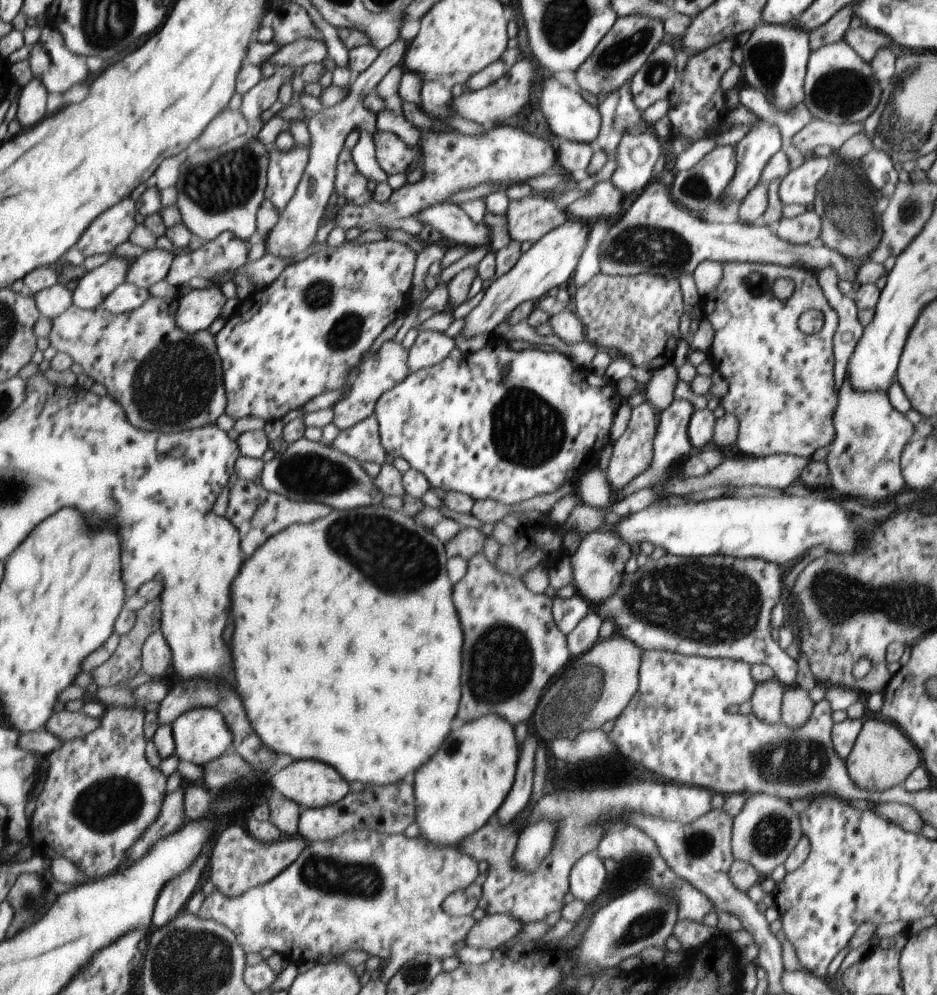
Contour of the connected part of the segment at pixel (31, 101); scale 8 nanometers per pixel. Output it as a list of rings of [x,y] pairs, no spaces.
[[[32,78],[22,89],[18,102],[17,118],[25,128],[37,126],[47,116],[48,88],[38,79]]]

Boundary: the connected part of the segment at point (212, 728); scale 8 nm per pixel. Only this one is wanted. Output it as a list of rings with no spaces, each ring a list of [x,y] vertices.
[[[201,707],[186,712],[172,723],[172,726],[177,746],[175,755],[179,760],[204,767],[233,749],[234,733],[231,732],[230,725],[225,722],[223,714],[216,708]]]

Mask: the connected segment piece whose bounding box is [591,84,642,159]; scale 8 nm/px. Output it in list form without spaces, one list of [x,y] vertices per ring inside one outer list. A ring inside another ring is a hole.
[[[628,84],[607,94],[597,108],[601,114],[601,128],[591,145],[594,150],[607,152],[607,157],[612,159],[624,130],[642,120],[640,111],[633,104]]]

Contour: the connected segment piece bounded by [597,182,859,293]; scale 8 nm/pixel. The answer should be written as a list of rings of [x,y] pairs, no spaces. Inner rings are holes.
[[[663,183],[647,184],[639,196],[630,204],[629,209],[607,228],[597,250],[599,273],[604,275],[633,276],[653,273],[655,276],[679,278],[683,274],[692,274],[695,266],[703,260],[725,263],[747,262],[757,264],[775,264],[794,266],[811,272],[833,268],[838,280],[851,282],[851,293],[859,288],[855,281],[855,272],[859,262],[847,260],[847,256],[835,252],[820,243],[791,244],[781,240],[774,229],[758,222],[711,223],[703,222],[691,212],[673,204],[665,192]]]

